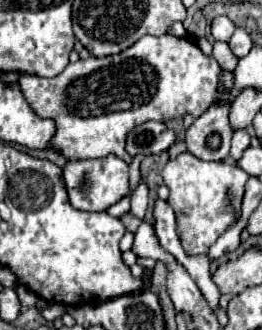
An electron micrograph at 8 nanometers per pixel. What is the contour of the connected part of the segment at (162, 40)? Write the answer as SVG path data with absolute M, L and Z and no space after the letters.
M165 34L143 36L115 56L77 60L55 78L21 74L19 88L39 118L51 118L55 122L57 130L49 140L49 150L67 160L115 154L131 164L133 156L125 150L127 134L149 120L167 122L187 112L199 118L211 106L211 98L215 98L219 74L217 60L205 56L197 44Z

